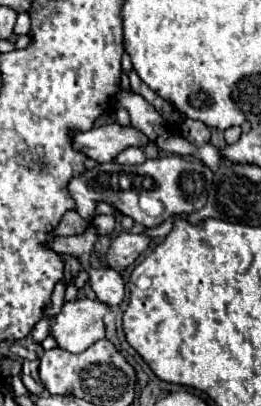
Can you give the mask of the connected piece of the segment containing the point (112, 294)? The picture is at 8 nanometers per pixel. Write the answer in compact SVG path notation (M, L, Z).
M91 268L89 280L101 302L117 306L125 298L125 282L121 272L117 272L115 268Z

